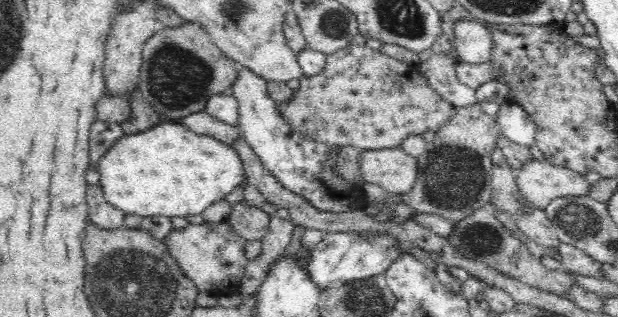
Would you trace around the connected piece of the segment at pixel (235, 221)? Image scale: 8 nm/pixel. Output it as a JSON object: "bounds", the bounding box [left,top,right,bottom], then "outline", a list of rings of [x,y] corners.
{"bounds":[228,200,270,242],"outline":[[[238,200],[230,208],[228,222],[240,238],[246,238],[246,242],[248,240],[260,240],[262,242],[264,234],[268,232],[270,216],[262,208],[252,208],[248,202]]]}

